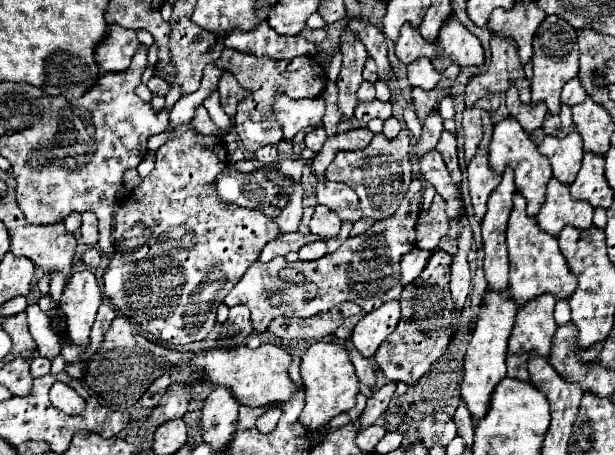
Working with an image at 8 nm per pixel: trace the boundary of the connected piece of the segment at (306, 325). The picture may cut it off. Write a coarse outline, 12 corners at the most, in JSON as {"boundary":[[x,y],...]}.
{"boundary":[[343,302],[311,318],[275,318],[269,332],[285,340],[321,340],[361,308]]}

